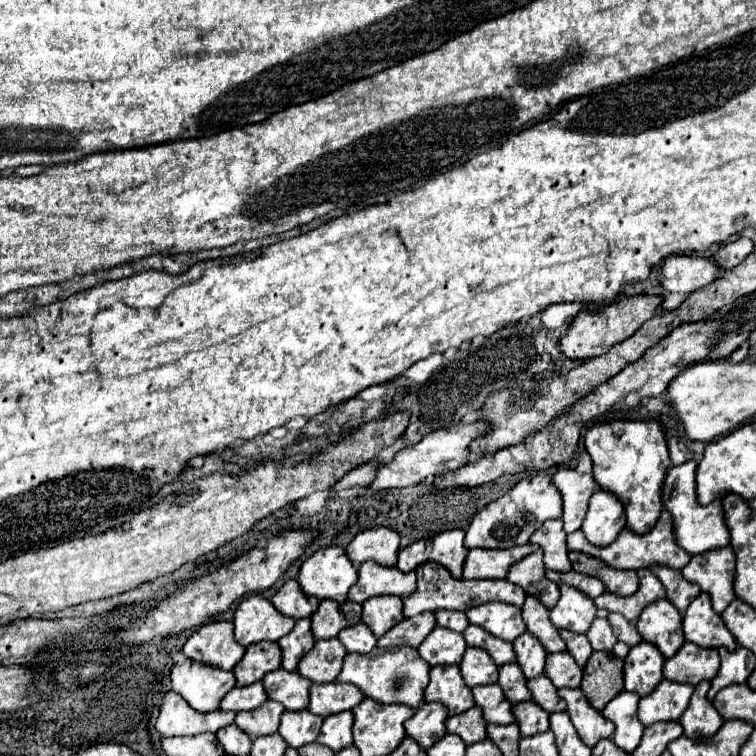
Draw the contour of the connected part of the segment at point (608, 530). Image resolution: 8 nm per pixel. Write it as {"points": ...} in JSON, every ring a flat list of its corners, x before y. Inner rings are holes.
{"points":[[597,490,591,496,589,512,583,520,583,534,593,546,609,546,619,532,625,528,625,510,623,504,605,490]]}

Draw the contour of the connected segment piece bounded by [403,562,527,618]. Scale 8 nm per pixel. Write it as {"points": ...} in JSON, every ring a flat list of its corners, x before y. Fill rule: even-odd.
{"points":[[425,562,417,568,417,590,403,600,403,614,405,618,417,616,421,612,437,612,437,610,469,610,483,602,499,600,513,606,523,606,525,592,517,584,507,580,457,580,453,578,441,564]]}

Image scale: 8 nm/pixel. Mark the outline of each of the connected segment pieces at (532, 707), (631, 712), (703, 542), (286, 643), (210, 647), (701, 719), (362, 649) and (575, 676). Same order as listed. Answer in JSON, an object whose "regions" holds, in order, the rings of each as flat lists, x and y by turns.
{"regions":[[[533,700,515,704,513,714,515,714,515,720,521,728,523,738,549,730,549,714,541,706,537,706]],[[623,690,603,708,603,716,615,724,613,742,627,754,631,754,639,746,645,730,637,718,637,702,637,694]],[[689,460,685,464,673,466,663,482,663,506,671,512,673,518,673,530,675,530,675,540,685,552,689,554,701,554,707,550,715,550,721,546,729,544,729,530,723,520,723,508,721,502,713,502,709,506,701,506,697,502,695,494,695,472,697,472,697,462]],[[303,618,303,620,297,620,295,628,283,636,279,642,279,648,281,648,281,654,283,654,283,660,281,660,281,668,293,672,299,664,299,660,313,648,315,640,313,640,313,634,311,634,311,624,309,624,309,618]],[[209,622,189,636,183,654,205,666,233,670,233,666,243,658,245,648,235,642,231,622]],[[701,682,695,686,689,708,679,720,685,728,685,736,695,742,711,738,725,722,721,714,715,710,715,706,707,700,707,690,709,690,709,682]],[[355,624,349,628,343,628,337,638,341,640,341,644,345,646,347,652,357,652,357,654,367,654,375,648,377,638,373,636,373,632,365,626,365,624]],[[557,652,547,656,545,676,553,682,555,688,577,688,583,678,583,670,575,664,569,652]]]}

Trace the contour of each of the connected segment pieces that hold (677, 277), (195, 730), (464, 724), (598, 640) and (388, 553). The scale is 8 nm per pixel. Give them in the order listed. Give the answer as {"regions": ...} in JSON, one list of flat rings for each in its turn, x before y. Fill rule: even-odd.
{"regions":[[[669,256,659,274,663,286,661,308,679,308,691,292,703,288,721,276,721,268,699,256]],[[167,692,155,728,161,736,197,736,203,732,217,732,219,728,233,724,233,720,235,712,213,710,201,714,189,708,189,704,175,692]],[[473,706,471,710,467,710,467,712,463,712,463,714,451,716,451,718,447,720,447,732,461,736,461,740,463,740,467,746,477,744,477,742,481,742,481,740,487,738,485,726,487,726,487,722,483,720,481,708,477,708,477,706]],[[595,618,589,632,587,632,587,638,589,638,589,644,593,646,593,650,611,652,613,646,617,644,617,638,613,636,607,618]],[[385,526,359,532,347,546,347,556,355,566,373,560,381,566,395,566,399,552,399,534]]]}

